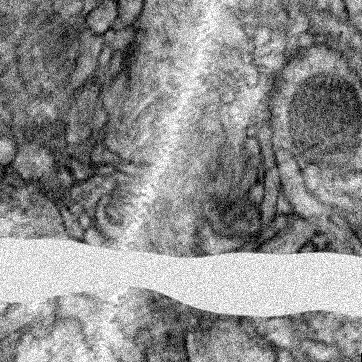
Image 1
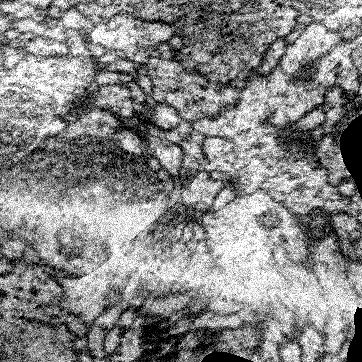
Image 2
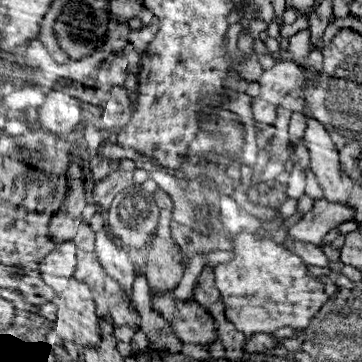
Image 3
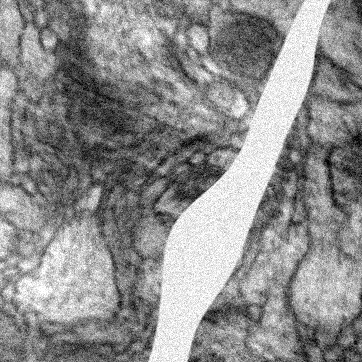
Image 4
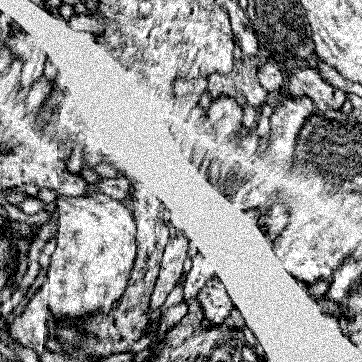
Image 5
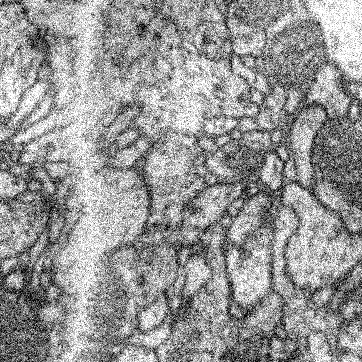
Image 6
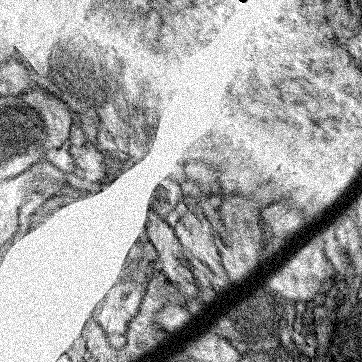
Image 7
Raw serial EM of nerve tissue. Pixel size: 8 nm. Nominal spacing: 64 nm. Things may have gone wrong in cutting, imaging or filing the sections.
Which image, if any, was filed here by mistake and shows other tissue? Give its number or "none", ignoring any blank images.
2

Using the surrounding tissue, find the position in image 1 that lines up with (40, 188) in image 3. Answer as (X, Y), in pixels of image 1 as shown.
(14, 217)

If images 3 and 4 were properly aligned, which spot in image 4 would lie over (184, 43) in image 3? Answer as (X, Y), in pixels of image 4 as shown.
(127, 28)

